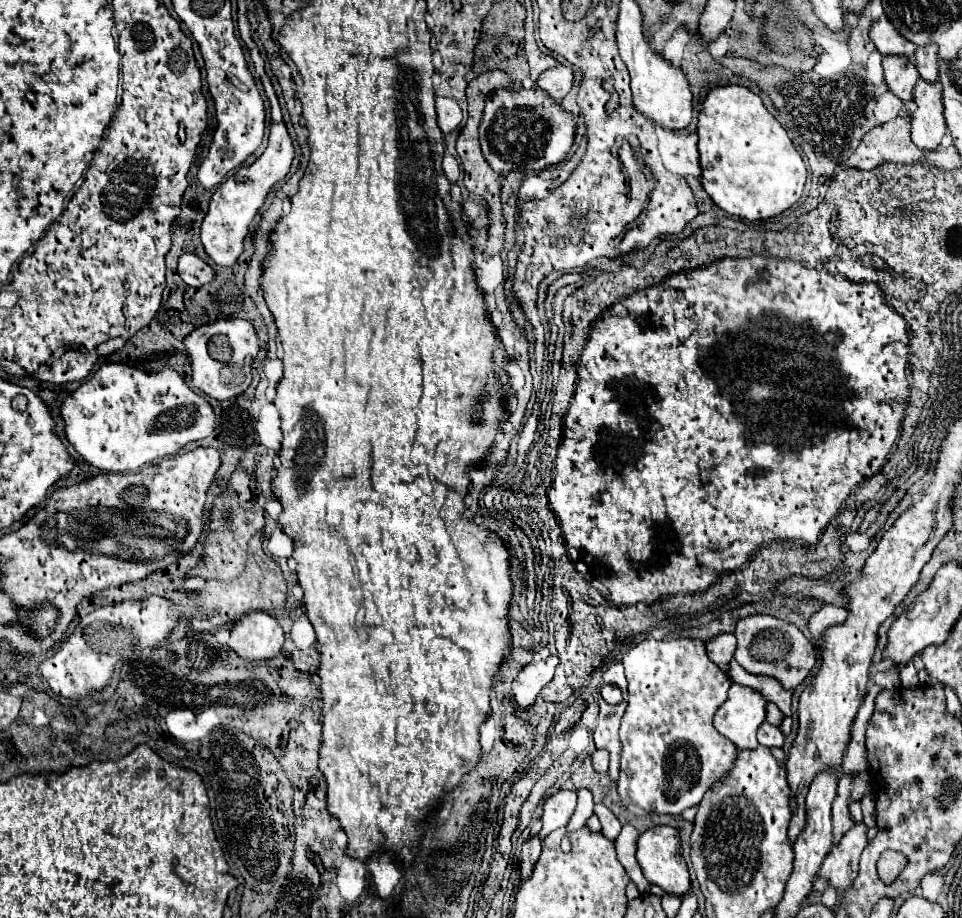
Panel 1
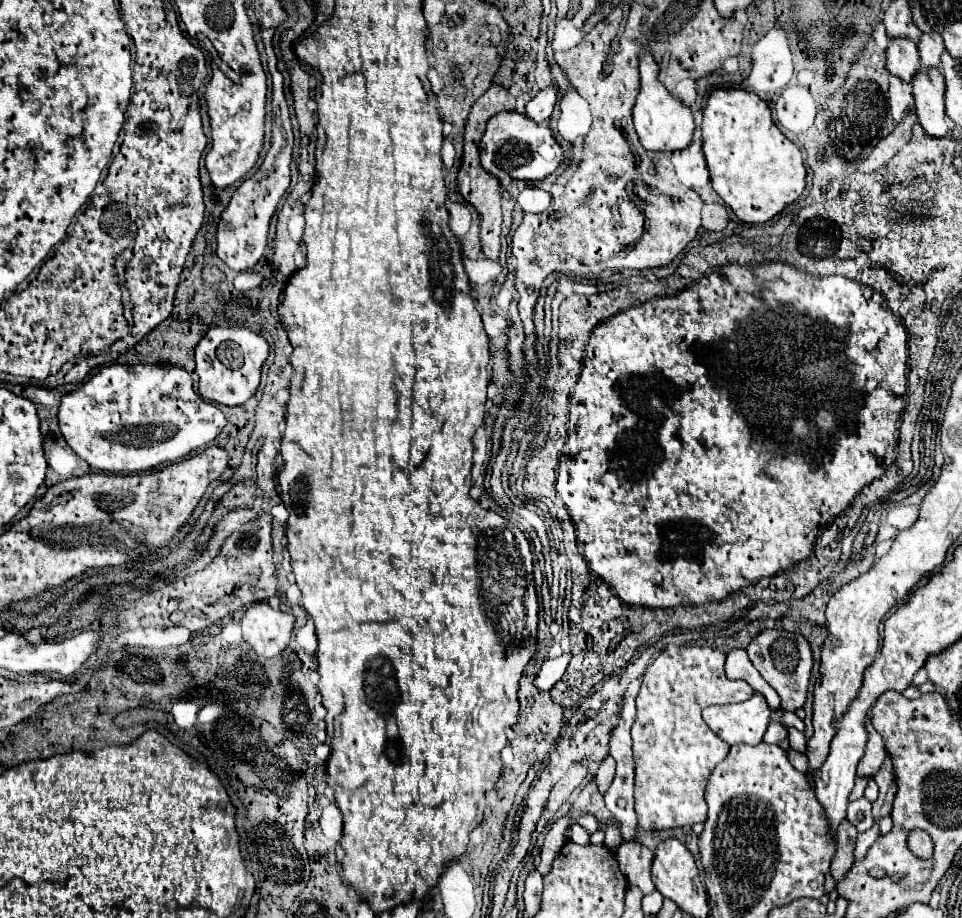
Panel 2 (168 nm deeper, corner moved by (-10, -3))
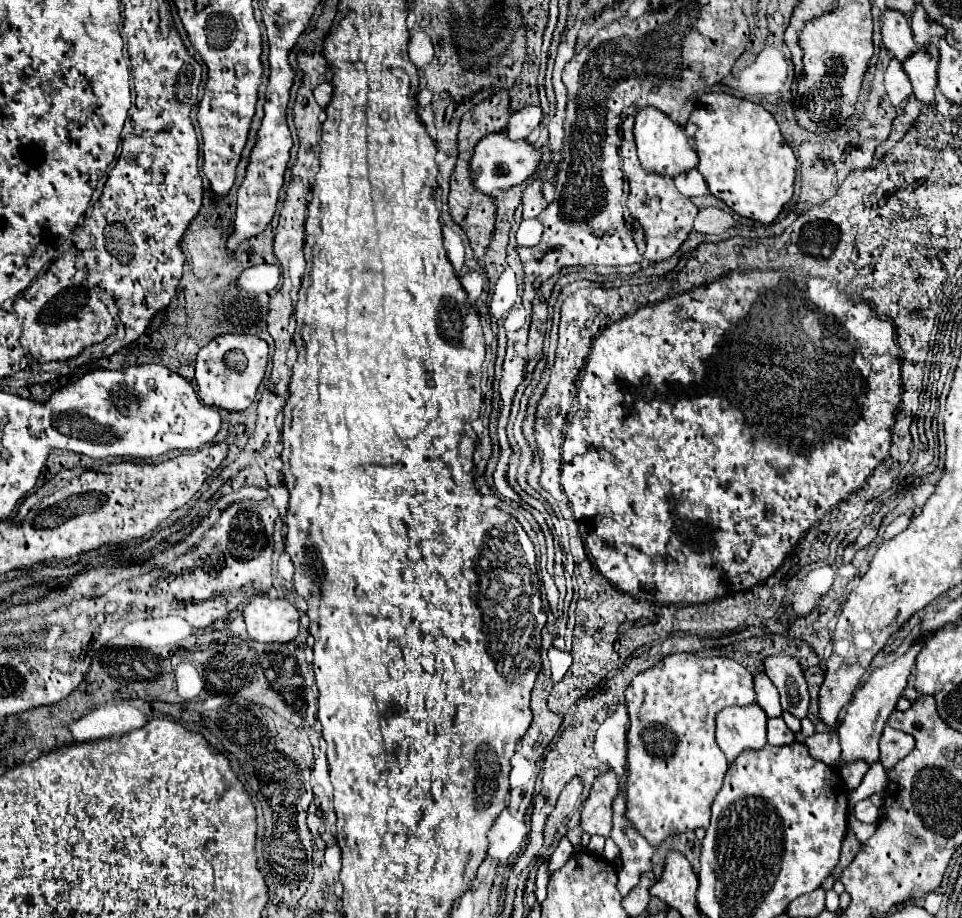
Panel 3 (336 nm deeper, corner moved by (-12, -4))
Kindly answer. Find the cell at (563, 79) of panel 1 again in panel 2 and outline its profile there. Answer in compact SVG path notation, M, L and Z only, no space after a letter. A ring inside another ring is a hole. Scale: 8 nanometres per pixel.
M549 86L525 104L525 116L529 116L529 120L535 120L537 124L549 120L555 102L557 102L557 86Z

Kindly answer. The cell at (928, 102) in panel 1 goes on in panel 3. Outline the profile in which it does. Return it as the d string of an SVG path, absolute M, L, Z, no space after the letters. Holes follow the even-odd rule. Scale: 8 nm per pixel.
M929 45L929 49L917 49L913 57L909 57L909 61L903 61L903 69L913 83L915 97L927 107L937 107L935 101L937 65L939 65L937 45Z

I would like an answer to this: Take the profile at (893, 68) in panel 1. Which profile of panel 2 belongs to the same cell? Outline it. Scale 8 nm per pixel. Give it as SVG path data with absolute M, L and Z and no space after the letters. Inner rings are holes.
M895 38L889 40L887 46L887 70L891 74L897 74L897 68L919 68L919 52L917 44L907 38Z

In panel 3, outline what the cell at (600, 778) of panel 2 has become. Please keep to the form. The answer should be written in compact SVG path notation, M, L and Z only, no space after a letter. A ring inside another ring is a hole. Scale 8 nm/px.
M613 771L599 775L591 787L589 799L581 813L581 827L589 835L609 837L611 833L611 801L617 795L619 779Z

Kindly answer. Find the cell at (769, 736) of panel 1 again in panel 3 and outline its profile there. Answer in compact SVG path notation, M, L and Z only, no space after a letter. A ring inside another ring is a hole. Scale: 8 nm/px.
M777 717L777 719L767 721L767 741L771 745L789 745L795 741L795 735L785 725L785 721L781 717Z

